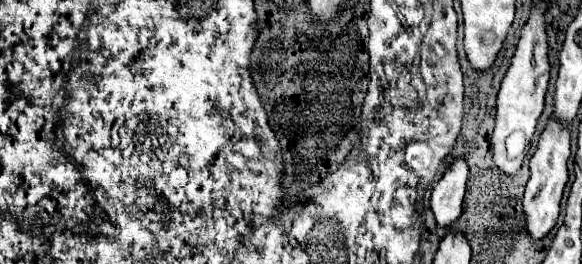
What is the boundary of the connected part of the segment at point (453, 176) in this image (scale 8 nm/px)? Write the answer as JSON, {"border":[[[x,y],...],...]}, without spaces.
{"border":[[[462,156],[454,158],[454,162],[448,166],[440,182],[434,186],[430,198],[430,206],[438,226],[450,226],[458,220],[462,212],[466,180],[468,180],[468,166],[464,158]]]}

